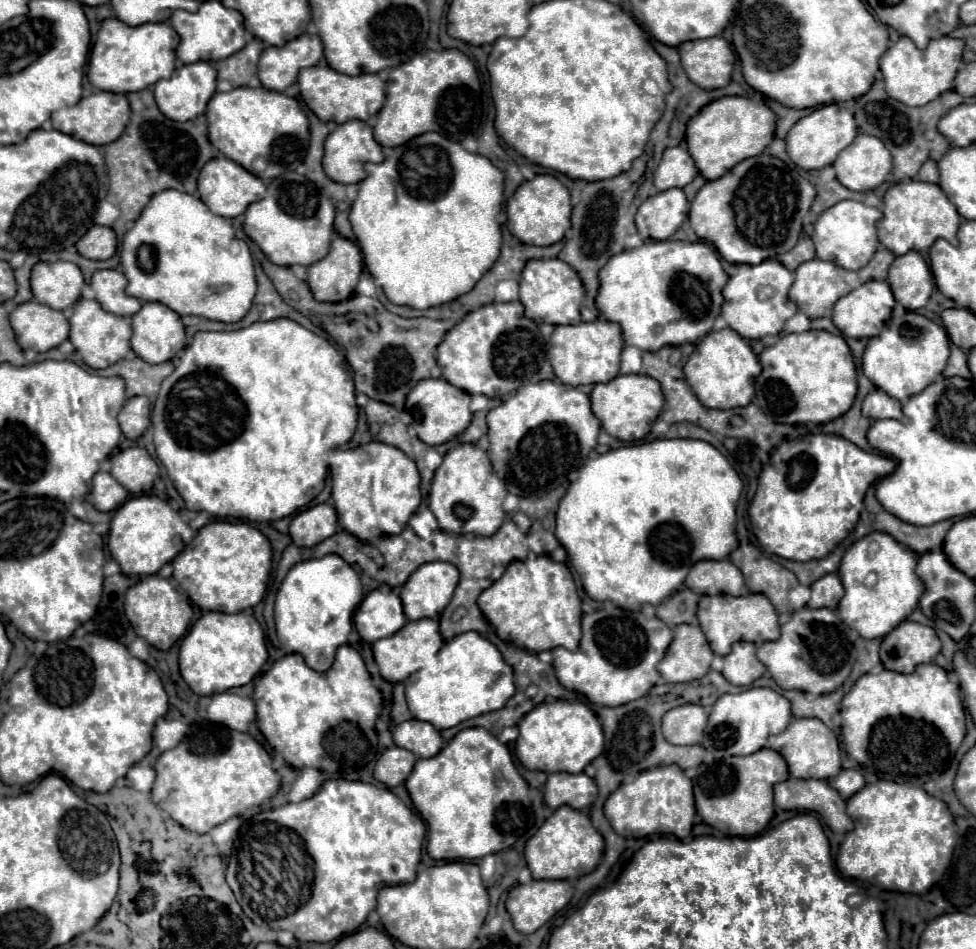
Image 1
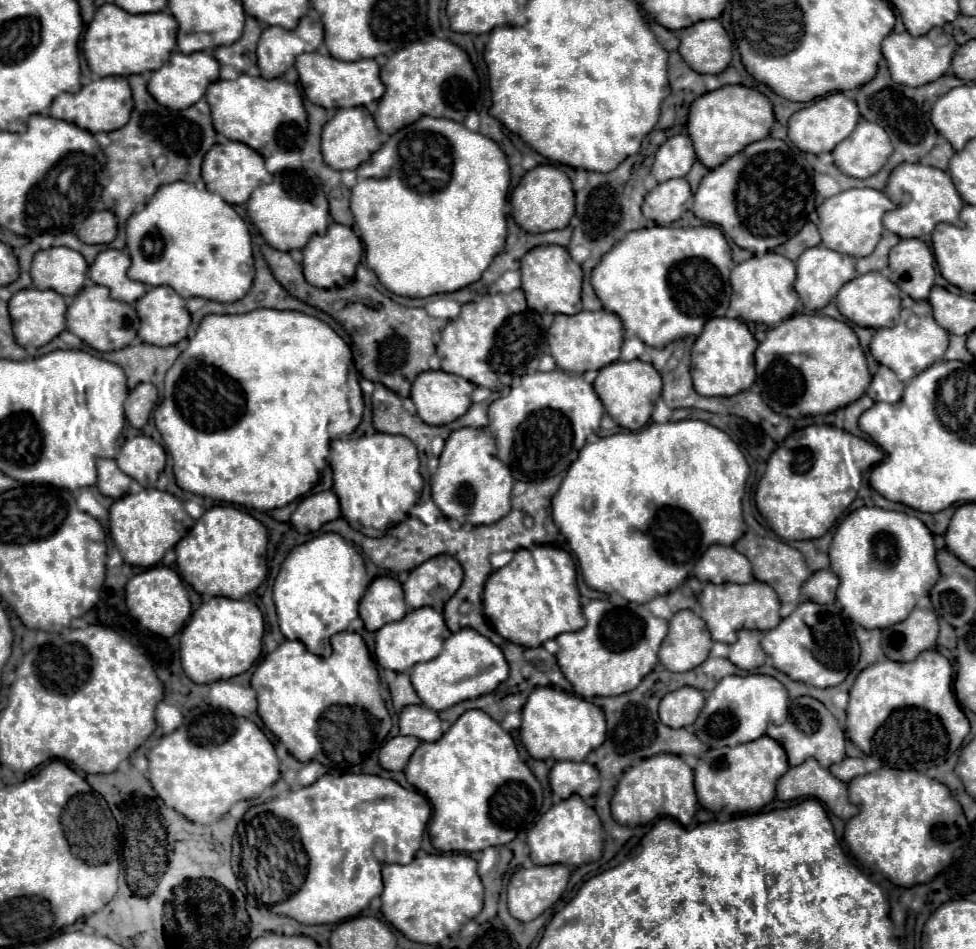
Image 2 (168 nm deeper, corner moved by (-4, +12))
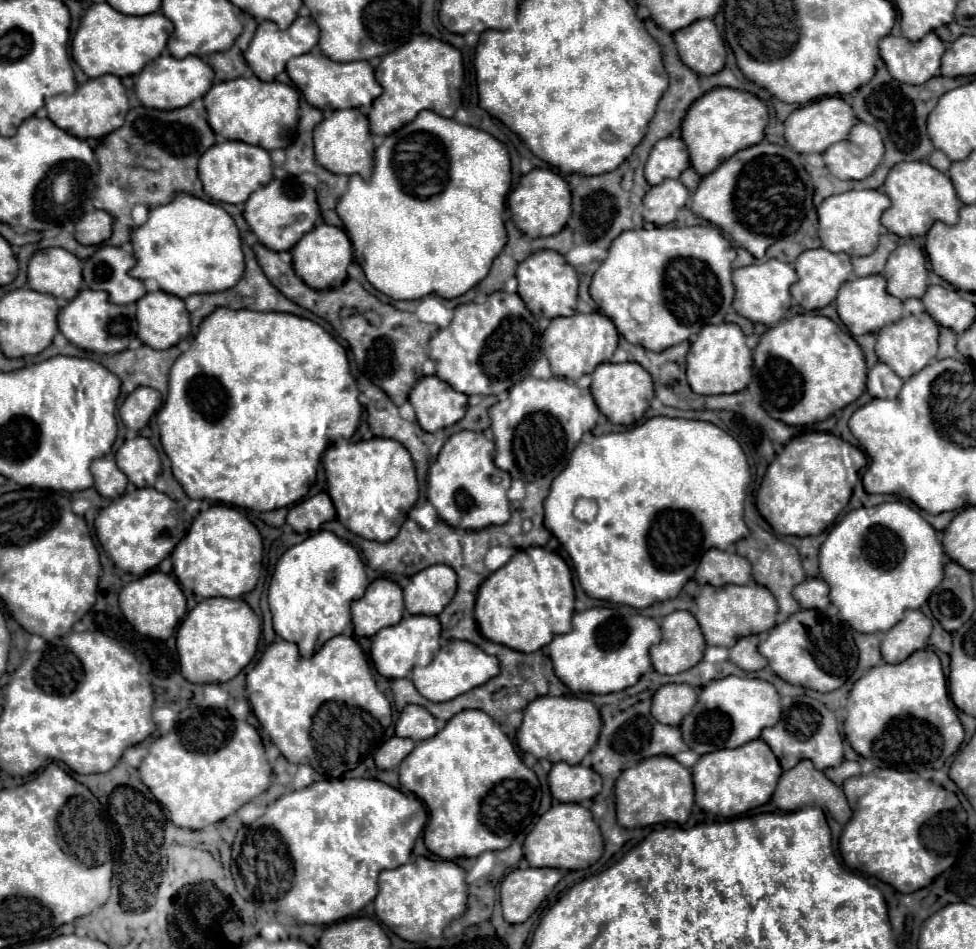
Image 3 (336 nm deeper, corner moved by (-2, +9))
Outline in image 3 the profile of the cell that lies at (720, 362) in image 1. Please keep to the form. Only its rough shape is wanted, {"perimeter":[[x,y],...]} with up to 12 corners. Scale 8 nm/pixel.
{"perimeter":[[735,323],[703,327],[687,353],[699,395],[737,393],[753,373]]}

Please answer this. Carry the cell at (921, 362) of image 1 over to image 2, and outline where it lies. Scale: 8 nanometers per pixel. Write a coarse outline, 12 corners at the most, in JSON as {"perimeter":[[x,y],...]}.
{"perimeter":[[929,304],[879,328],[871,354],[907,382],[949,346]]}

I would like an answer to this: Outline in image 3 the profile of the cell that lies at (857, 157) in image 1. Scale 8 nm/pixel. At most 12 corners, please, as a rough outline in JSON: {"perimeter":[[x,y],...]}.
{"perimeter":[[857,123],[823,153],[837,179],[865,179],[881,163],[879,131]]}

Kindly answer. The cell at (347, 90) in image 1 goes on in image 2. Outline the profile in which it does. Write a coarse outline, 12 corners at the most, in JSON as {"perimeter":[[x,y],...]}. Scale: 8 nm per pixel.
{"perimeter":[[301,54],[307,98],[323,108],[367,106],[385,86],[375,60]]}

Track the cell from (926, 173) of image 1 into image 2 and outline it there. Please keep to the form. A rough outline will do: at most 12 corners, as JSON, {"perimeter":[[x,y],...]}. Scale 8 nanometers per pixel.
{"perimeter":[[949,142],[931,150],[929,164],[947,170],[953,152]]}

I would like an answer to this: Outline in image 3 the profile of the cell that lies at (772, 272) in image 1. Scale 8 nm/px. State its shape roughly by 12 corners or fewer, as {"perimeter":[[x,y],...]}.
{"perimeter":[[791,263],[733,271],[733,309],[775,325],[791,307]]}

